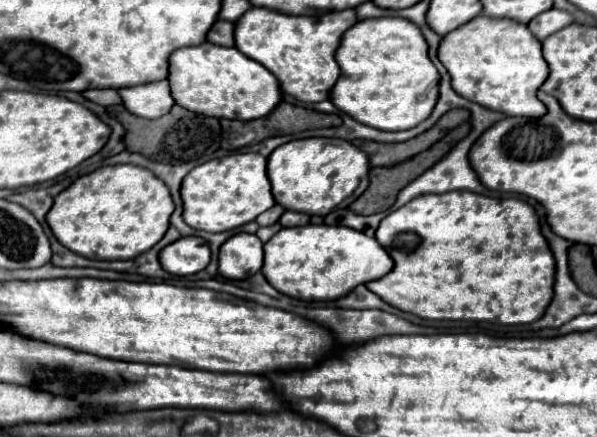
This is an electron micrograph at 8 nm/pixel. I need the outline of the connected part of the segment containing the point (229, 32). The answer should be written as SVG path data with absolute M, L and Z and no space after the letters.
M217 19L207 33L207 41L215 43L215 45L223 45L223 47L233 47L235 45L233 29L235 29L233 23L225 23L223 19Z

